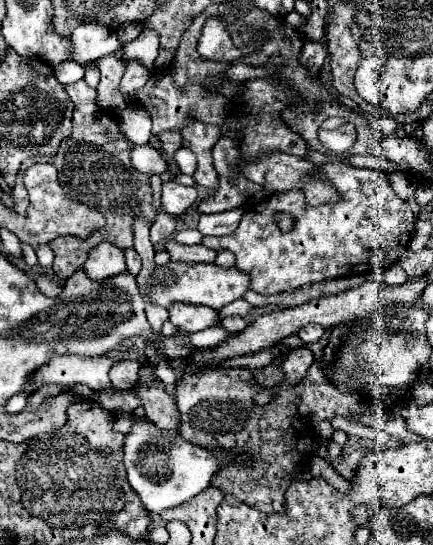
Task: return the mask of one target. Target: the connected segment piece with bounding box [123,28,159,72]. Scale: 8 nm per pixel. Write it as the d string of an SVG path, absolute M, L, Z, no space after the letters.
M143 28L143 34L135 38L133 42L125 44L123 48L125 60L139 60L141 64L147 64L151 72L155 70L153 62L157 58L157 52L159 52L159 34L151 28Z

